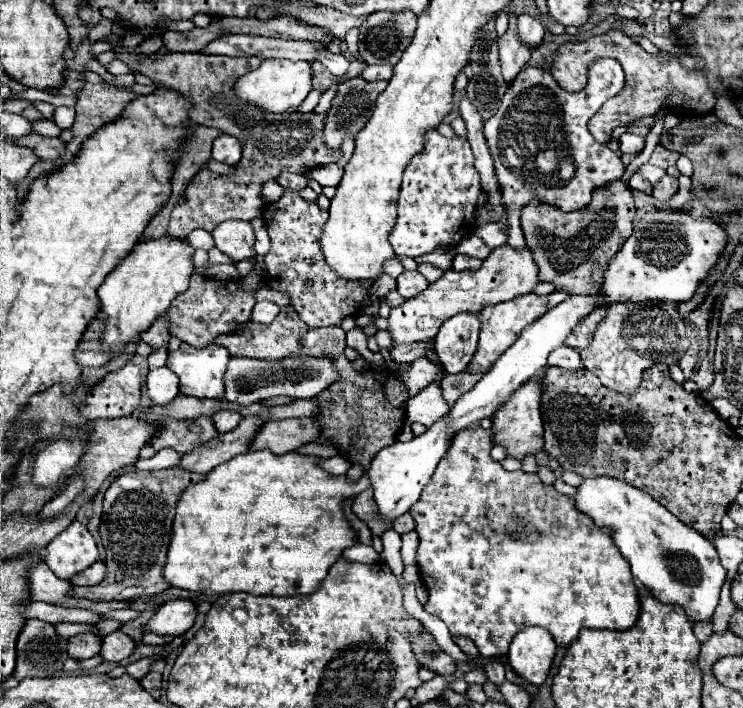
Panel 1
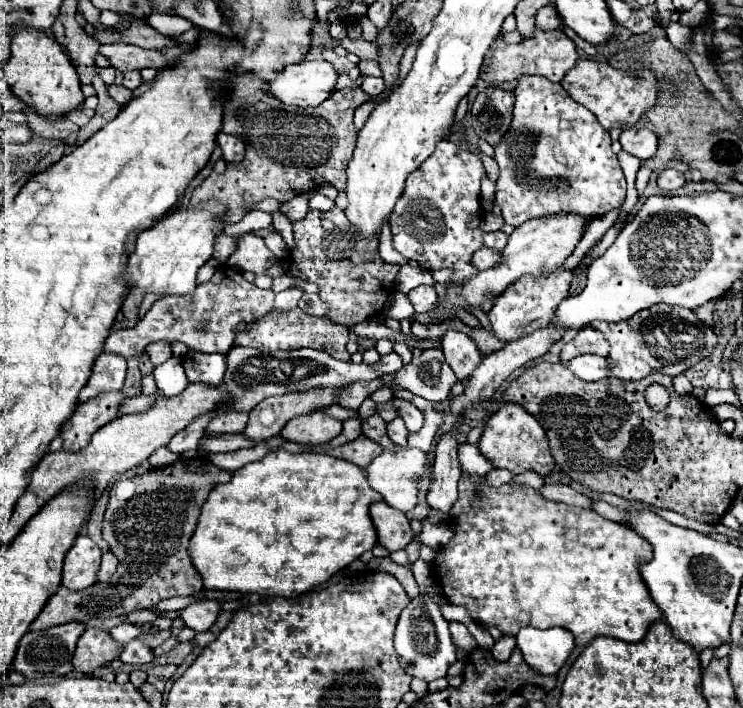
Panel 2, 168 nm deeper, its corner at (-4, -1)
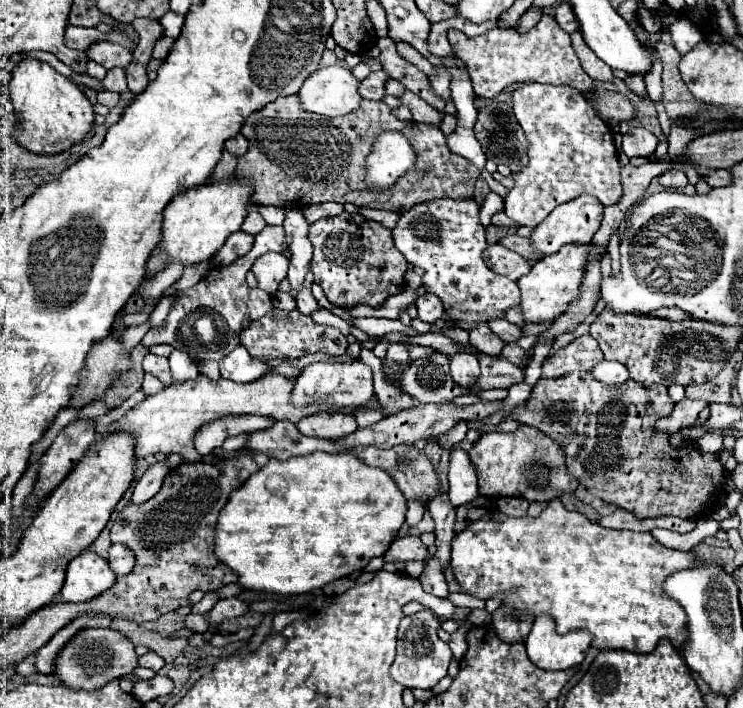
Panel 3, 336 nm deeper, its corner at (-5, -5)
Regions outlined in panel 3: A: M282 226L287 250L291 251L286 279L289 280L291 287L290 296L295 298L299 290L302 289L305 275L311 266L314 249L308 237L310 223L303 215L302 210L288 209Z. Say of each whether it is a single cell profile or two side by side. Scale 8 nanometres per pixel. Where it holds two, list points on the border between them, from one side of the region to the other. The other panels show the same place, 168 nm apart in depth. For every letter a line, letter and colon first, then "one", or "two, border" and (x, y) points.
A: one

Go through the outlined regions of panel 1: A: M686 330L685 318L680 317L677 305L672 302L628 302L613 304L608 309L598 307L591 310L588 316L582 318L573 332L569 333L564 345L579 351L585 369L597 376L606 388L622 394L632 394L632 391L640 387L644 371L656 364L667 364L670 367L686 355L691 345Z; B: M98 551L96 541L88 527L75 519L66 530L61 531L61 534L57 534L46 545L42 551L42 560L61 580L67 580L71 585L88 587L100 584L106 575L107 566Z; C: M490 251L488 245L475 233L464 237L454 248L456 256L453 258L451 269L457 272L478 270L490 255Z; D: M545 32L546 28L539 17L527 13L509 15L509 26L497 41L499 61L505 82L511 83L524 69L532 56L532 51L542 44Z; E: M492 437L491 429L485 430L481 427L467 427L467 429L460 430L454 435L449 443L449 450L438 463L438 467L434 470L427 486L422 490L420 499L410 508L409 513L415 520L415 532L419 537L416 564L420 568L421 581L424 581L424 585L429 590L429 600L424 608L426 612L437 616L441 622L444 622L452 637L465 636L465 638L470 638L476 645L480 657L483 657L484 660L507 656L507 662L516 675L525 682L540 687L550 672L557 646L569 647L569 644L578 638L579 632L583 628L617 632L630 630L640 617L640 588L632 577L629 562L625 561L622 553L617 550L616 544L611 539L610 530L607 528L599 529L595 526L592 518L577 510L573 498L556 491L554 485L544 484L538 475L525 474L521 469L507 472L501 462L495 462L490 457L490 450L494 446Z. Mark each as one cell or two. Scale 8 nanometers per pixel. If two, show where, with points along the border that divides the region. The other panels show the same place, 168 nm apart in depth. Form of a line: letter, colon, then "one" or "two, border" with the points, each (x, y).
A: two, border (607, 309), (594, 330), (588, 345), (578, 350)
B: two, border (100, 558), (80, 571), (71, 581)
C: two, border (456, 254), (464, 253), (468, 256), (477, 257), (482, 261)
D: two, border (519, 15), (516, 22), (519, 38), (524, 44), (534, 47)
E: two, border (557, 645), (543, 627), (529, 625), (521, 629), (511, 640), (507, 655)

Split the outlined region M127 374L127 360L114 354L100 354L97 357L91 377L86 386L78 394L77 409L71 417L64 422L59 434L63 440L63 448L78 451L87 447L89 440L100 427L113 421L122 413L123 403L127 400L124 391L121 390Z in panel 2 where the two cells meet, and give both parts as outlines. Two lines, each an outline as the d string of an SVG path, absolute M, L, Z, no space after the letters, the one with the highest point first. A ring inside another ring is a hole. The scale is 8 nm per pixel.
M100 354L94 363L88 383L78 394L78 403L92 399L100 392L121 390L126 374L126 359L114 354Z
M122 390L100 392L96 397L77 405L71 417L64 422L59 434L63 440L63 448L67 450L78 451L80 448L87 447L89 440L100 427L106 425L109 421L113 421L122 413L123 403L127 400L127 396Z

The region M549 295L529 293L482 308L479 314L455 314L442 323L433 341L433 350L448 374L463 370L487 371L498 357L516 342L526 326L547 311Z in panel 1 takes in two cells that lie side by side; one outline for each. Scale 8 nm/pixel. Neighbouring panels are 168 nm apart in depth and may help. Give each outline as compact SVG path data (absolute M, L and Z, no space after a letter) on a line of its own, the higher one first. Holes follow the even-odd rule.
M529 293L523 296L508 300L507 302L499 302L496 305L490 305L482 308L479 315L480 332L478 334L479 340L477 350L472 357L472 361L467 370L471 371L487 371L492 367L492 363L496 362L498 357L516 342L524 331L526 326L547 311L549 295L538 295L536 293Z
M477 313L455 314L442 323L433 341L433 350L448 374L467 370L477 350L480 321Z

